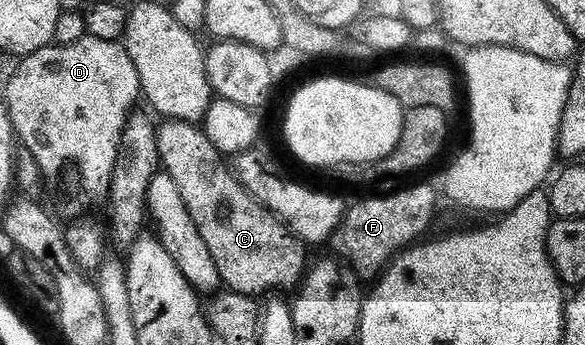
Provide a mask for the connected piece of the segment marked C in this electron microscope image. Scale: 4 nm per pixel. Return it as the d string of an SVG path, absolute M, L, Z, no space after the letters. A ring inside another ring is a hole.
M169 119L161 124L155 135L161 168L180 187L180 199L184 199L184 207L188 207L200 239L208 246L221 284L227 290L247 295L297 286L308 268L308 249L302 240L239 183L202 128L189 121ZM206 165L211 165L211 169L206 170Z

